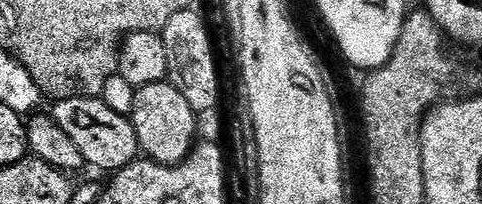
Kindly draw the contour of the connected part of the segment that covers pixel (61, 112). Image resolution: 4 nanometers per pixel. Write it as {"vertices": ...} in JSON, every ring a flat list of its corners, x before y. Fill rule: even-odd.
{"vertices":[[72,97,60,99,53,104,52,114,56,125,72,137,76,149,85,157,92,168,117,173,139,158,141,147,135,127,127,116,112,111,100,97]]}

